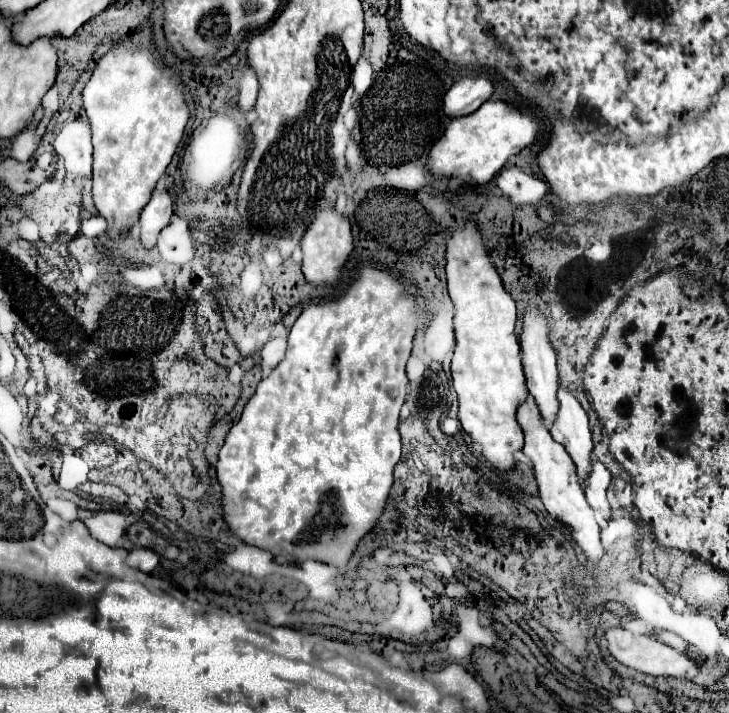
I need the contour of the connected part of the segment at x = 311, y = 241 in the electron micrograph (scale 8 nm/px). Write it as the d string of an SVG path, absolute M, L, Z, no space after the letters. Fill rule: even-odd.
M323 208L317 212L315 220L309 224L303 236L303 274L305 280L313 286L335 286L341 278L341 270L353 252L353 238L351 238L351 224L345 216L339 216L331 208Z

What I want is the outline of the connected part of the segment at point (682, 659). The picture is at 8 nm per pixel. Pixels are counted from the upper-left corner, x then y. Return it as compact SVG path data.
M621 626L617 628L607 628L603 634L607 648L611 652L611 656L623 664L629 666L633 670L639 670L643 674L651 674L651 676L675 676L675 678L687 678L687 672L691 668L697 668L695 662L691 662L691 658L683 652L677 652L675 648L663 644L661 640L657 640L655 636L643 636L643 634L633 634Z

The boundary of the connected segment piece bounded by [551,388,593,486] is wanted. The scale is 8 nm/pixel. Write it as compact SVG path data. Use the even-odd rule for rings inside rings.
M559 388L559 404L561 408L551 426L551 436L559 444L563 444L565 450L571 454L577 466L579 484L583 486L587 476L591 474L593 464L593 442L591 442L589 420L581 404L567 388Z

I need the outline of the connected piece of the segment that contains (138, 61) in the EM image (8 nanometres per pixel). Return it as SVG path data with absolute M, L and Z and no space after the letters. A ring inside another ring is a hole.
M119 40L113 48L97 62L91 80L83 90L85 112L93 130L93 202L99 214L107 220L107 236L117 240L119 236L127 234L131 222L141 212L141 244L145 250L151 250L157 242L159 232L169 224L173 214L173 200L165 188L153 192L155 184L163 176L165 168L169 166L177 144L183 138L185 124L189 120L189 108L183 100L183 86L175 72L143 48L137 40Z

